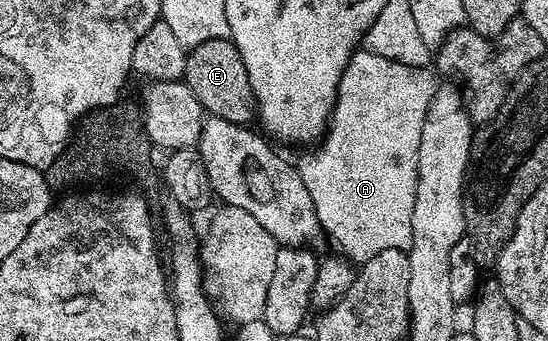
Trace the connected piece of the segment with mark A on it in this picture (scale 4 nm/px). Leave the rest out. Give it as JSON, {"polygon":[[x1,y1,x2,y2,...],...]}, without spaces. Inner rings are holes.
{"polygon":[[364,51,354,53,343,71,343,79,337,88,337,102,333,104,333,116,329,118,323,140,309,151,314,153,296,162,303,184,311,195,311,203,315,203,315,215,324,236,329,236,350,262,364,263,379,255,379,251,408,251,411,247,411,215,417,198,419,135,435,92,432,72,434,70,429,67,407,67,407,63,383,59,383,55,371,55]]}

